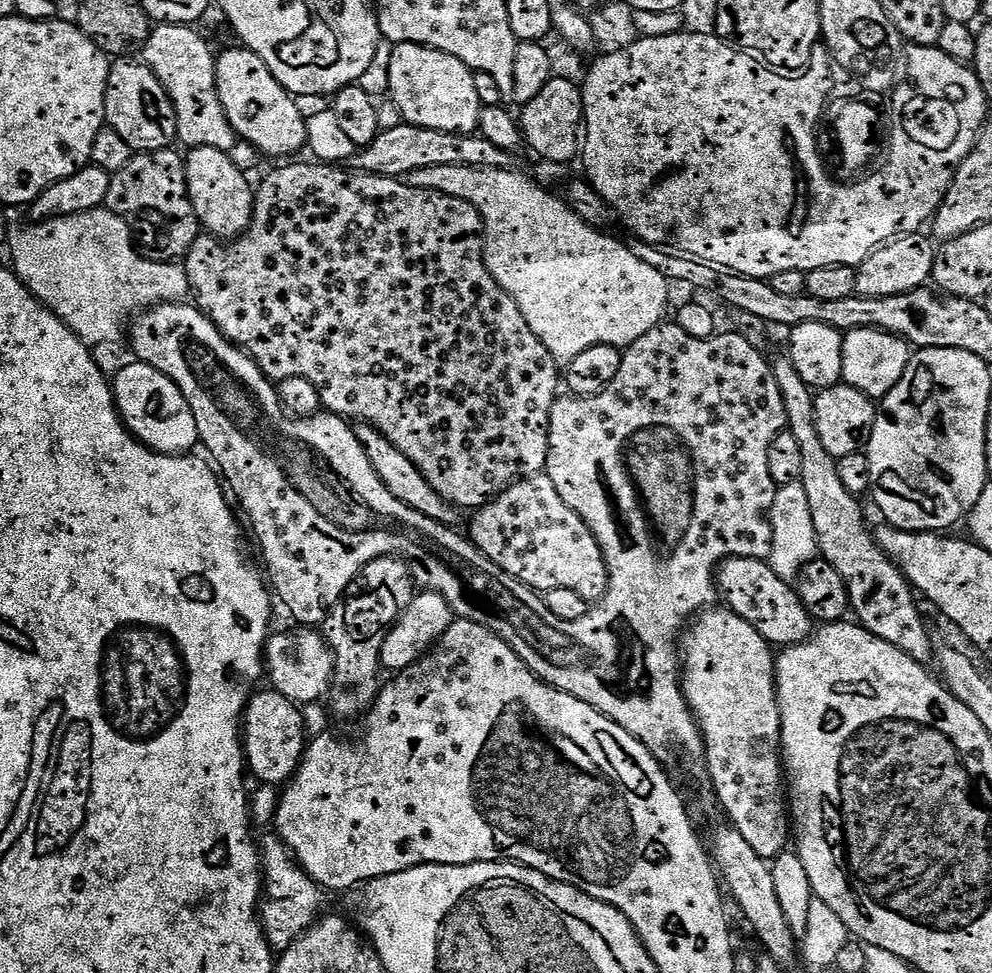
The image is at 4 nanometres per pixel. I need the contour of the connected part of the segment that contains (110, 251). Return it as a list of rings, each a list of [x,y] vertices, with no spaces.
[[[107,207],[31,226],[11,233],[11,267],[51,312],[78,334],[83,344],[108,344],[123,332],[125,335],[130,318],[158,304],[183,301],[189,295],[183,267],[141,255],[126,221]]]

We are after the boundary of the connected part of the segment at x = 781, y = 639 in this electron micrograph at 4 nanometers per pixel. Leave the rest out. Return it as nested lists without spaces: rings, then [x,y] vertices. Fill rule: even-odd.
[[[737,556],[725,560],[718,569],[718,592],[731,611],[746,618],[746,622],[750,622],[750,626],[754,626],[754,630],[773,646],[802,644],[813,635],[813,616],[800,600],[797,589],[789,581],[778,578],[763,560]]]

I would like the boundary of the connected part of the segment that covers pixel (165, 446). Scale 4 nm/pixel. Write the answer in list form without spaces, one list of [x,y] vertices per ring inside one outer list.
[[[131,362],[111,381],[112,398],[116,401],[116,410],[128,431],[156,452],[164,452],[168,456],[188,454],[197,447],[200,435],[198,422],[194,422],[194,410],[190,410],[190,402],[178,390],[178,386],[166,374],[154,370],[154,366]]]

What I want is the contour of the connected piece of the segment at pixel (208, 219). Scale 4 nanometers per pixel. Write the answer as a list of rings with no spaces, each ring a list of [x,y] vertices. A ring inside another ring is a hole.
[[[210,146],[193,148],[184,161],[186,186],[192,209],[200,219],[203,231],[225,242],[231,242],[248,229],[252,221],[253,185],[248,185],[244,172],[232,161],[233,157]]]

